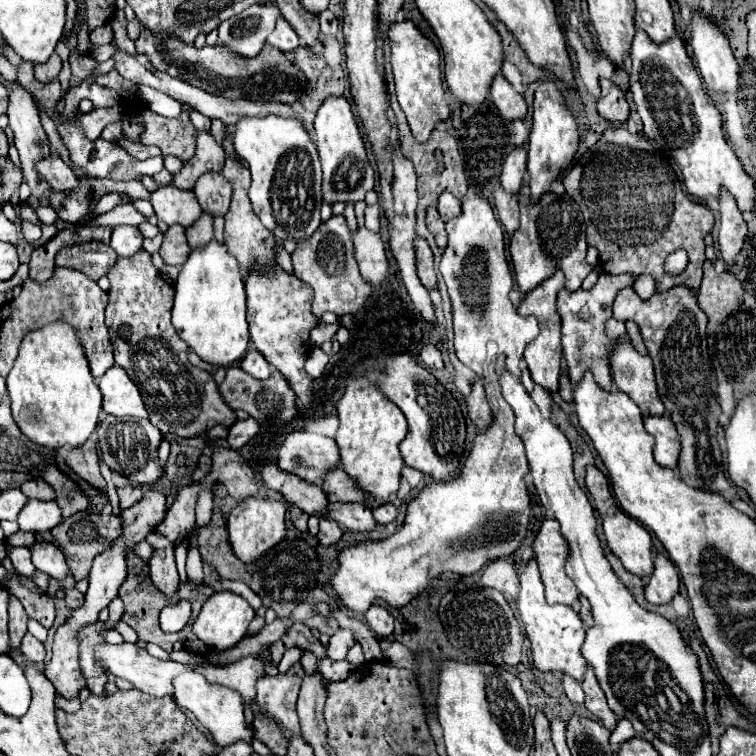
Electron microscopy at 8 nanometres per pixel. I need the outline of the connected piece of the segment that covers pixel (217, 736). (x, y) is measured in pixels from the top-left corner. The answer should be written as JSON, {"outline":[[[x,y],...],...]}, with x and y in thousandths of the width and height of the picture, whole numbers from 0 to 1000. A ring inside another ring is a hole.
{"outline":[[[246,889],[238,892],[230,899],[230,921],[238,937],[251,939],[259,952],[275,966],[275,971],[280,974],[283,984],[291,989],[299,989],[310,981],[333,981],[336,979],[336,960],[325,955],[323,950],[323,931],[320,931],[320,921],[312,913],[304,913],[299,907],[286,907],[286,905],[275,905],[275,899],[270,899],[270,894],[265,894],[262,889]]]}

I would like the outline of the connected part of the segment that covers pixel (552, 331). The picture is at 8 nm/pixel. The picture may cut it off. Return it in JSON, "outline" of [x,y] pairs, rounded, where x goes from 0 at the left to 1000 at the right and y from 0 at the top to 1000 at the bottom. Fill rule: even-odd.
{"outline":[[[735,360],[730,368],[720,370],[712,381],[698,386],[693,397],[685,405],[688,418],[706,418],[714,429],[714,444],[696,460],[693,474],[698,481],[698,489],[704,495],[704,503],[717,511],[725,519],[738,519],[738,497],[741,497],[741,476],[743,476],[743,442],[741,442],[741,418],[735,413],[735,392],[746,381],[746,362]]]}

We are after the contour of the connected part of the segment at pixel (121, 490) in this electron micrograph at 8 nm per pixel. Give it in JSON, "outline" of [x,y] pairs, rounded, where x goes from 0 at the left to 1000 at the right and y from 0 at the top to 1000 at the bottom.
{"outline":[[[156,643],[156,656],[159,656],[159,672],[167,675],[175,667],[180,667],[188,659],[188,646],[185,643]]]}

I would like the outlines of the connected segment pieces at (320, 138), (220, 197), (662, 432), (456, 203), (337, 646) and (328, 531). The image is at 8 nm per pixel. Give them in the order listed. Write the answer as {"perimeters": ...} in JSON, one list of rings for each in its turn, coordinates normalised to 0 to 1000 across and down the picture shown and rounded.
{"perimeters":[[[[434,127],[418,148],[415,159],[415,183],[426,214],[429,243],[426,262],[429,267],[474,267],[487,251],[495,249],[495,225],[487,214],[484,196],[466,148],[463,135],[455,127]]],[[[275,228],[259,241],[257,257],[272,283],[296,286],[304,272],[307,246],[302,243],[302,238],[296,238],[291,228]]],[[[852,550],[854,569],[865,577],[865,606],[878,619],[894,619],[899,603],[899,574],[884,550]]],[[[587,254],[587,257],[582,259],[582,267],[579,267],[579,280],[582,280],[582,286],[585,286],[587,294],[590,294],[590,291],[598,291],[598,288],[603,288],[603,286],[608,286],[608,280],[611,280],[608,265],[601,262],[598,257]]],[[[447,833],[439,844],[437,844],[437,854],[434,854],[434,870],[437,873],[455,873],[458,862],[463,854],[468,854],[468,841],[463,833]]],[[[423,688],[423,704],[421,704],[421,714],[429,720],[429,722],[437,722],[437,720],[444,720],[452,709],[452,698],[450,693],[439,690],[439,688]]]]}

